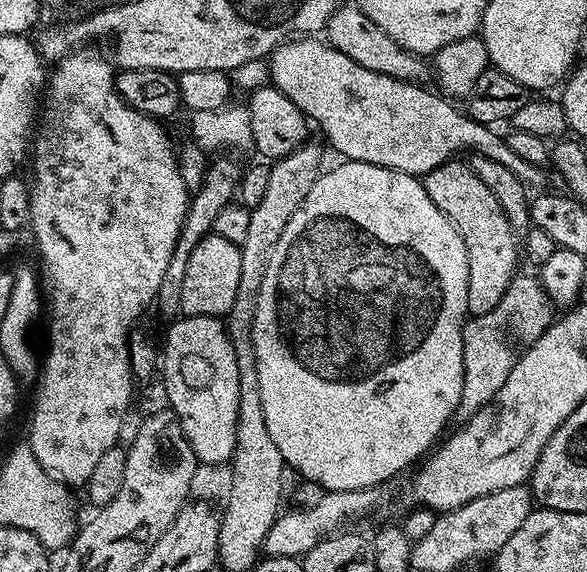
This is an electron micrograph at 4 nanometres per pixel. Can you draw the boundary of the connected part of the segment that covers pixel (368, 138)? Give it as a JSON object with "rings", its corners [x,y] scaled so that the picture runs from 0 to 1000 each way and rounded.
{"rings":[[[520,61],[511,68],[494,68],[458,94],[458,142],[503,180],[528,213],[554,231],[560,253],[583,276],[598,281],[617,281],[646,292],[671,295],[702,309],[717,313],[726,302],[741,299],[758,281],[777,276],[794,260],[794,269],[814,267],[830,278],[843,278],[843,285],[857,285],[869,299],[884,306],[888,318],[898,327],[922,323],[928,316],[930,297],[920,288],[898,285],[898,278],[884,278],[877,264],[871,264],[865,245],[847,234],[845,224],[825,219],[801,205],[797,196],[777,191],[767,171],[739,159],[736,154],[702,142],[681,142],[666,131],[646,131],[646,124],[625,124],[625,117],[612,117],[605,103],[584,96],[584,89],[569,86],[552,70]]]}

